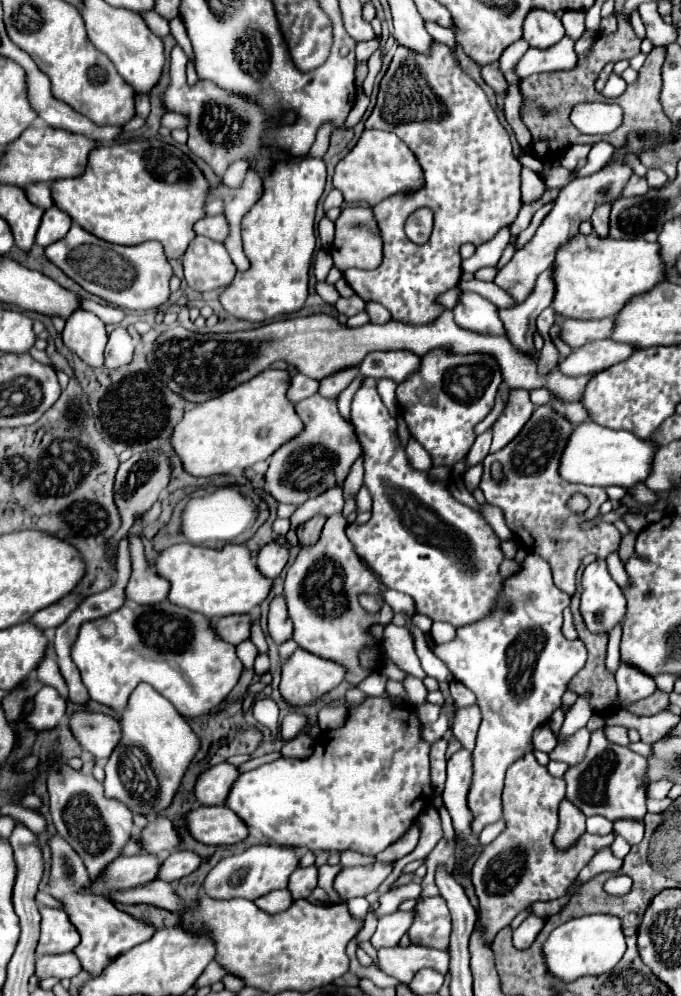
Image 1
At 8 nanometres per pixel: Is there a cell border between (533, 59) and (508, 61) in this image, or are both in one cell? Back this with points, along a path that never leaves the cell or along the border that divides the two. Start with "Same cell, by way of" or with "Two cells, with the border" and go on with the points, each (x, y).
Two cells, with the border (521, 79), (518, 76), (518, 73), (516, 72), (516, 66), (518, 66), (518, 62), (520, 62), (522, 56), (524, 56), (528, 48)

